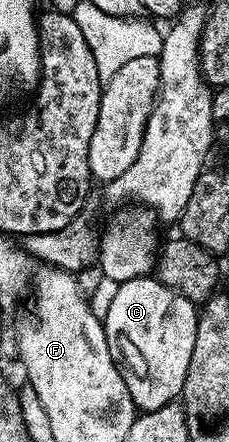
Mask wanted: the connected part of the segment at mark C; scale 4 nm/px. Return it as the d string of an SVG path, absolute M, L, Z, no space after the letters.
M149 274L118 283L113 290L109 309L103 312L107 346L117 361L123 382L127 382L134 409L154 412L165 404L174 403L181 395L181 387L187 378L187 366L191 366L191 349L195 347L198 305Z

